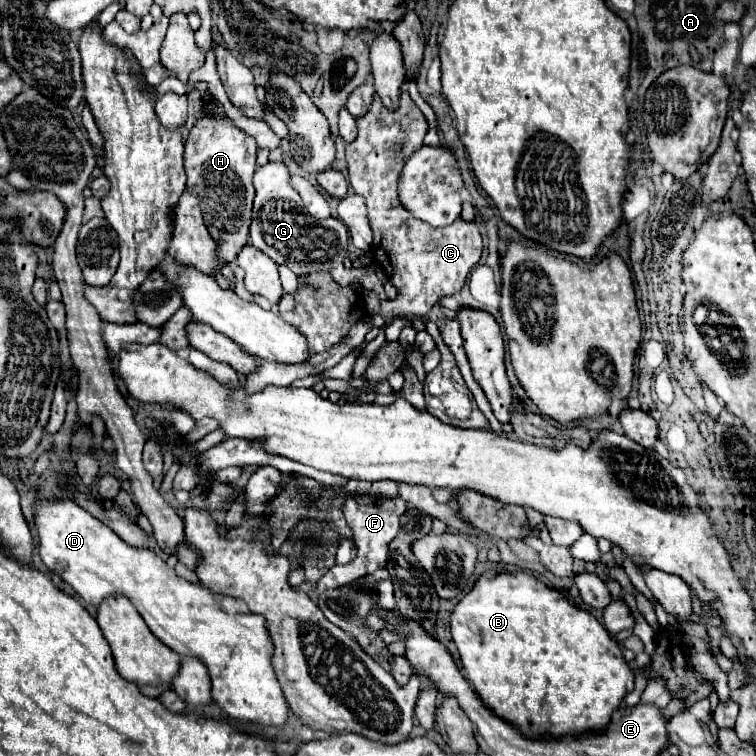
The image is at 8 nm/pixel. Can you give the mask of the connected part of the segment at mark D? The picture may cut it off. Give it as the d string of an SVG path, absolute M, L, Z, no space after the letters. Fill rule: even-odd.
M72 500L38 504L36 526L40 534L40 558L48 566L48 570L68 582L78 592L78 596L92 606L100 606L104 598L110 598L114 594L124 594L136 606L136 610L160 642L164 642L180 658L196 658L204 662L212 680L212 698L228 714L228 718L254 722L264 728L284 728L288 724L290 708L286 704L284 692L280 690L280 682L270 660L274 648L266 628L266 620L262 616L250 614L246 604L240 600L212 594L200 584L190 584L188 580L178 578L176 572L168 568L154 550L138 550L128 546L108 526L104 526L98 518L92 518L92 514L88 514Z

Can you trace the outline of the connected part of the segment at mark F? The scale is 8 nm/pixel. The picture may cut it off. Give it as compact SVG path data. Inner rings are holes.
M350 496L346 498L344 504L344 516L346 522L350 524L352 532L354 532L354 544L356 544L356 558L344 566L334 566L330 568L314 586L316 594L324 594L326 590L334 590L342 584L348 584L356 578L374 574L378 568L386 566L386 558L388 558L388 544L390 540L396 536L398 532L398 516L402 516L406 512L406 502L398 496L398 498L382 498L382 496Z

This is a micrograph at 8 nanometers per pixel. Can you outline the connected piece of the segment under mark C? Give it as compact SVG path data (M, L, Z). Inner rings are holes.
M408 92L400 94L400 106L396 110L382 106L380 96L376 94L368 114L358 118L356 140L346 146L350 186L366 200L368 208L368 222L374 234L372 254L398 290L396 300L382 302L380 312L368 316L368 326L382 326L390 318L408 314L424 318L442 296L458 294L462 290L468 272L476 266L482 254L482 236L476 222L456 218L452 226L436 230L428 226L428 222L412 218L396 198L400 166L404 166L404 158L408 158L412 150L418 150L424 144L426 132L428 122Z

